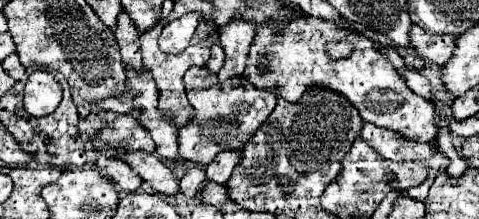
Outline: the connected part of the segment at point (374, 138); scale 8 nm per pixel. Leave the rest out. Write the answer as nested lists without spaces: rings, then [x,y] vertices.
[[[364,124],[362,128],[362,140],[366,140],[382,158],[390,158],[390,160],[426,160],[426,164],[430,166],[428,172],[428,180],[422,186],[416,186],[410,196],[414,200],[426,200],[428,198],[428,188],[432,186],[436,174],[445,171],[450,164],[448,156],[438,148],[438,142],[410,142],[406,138],[402,138],[400,134],[394,134],[394,130],[386,130],[386,128],[378,128],[374,124]]]

